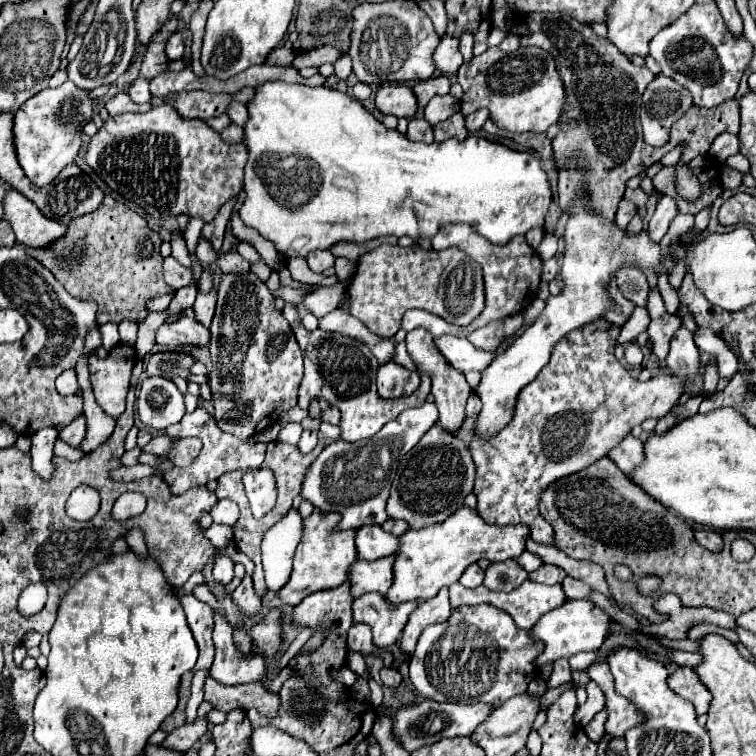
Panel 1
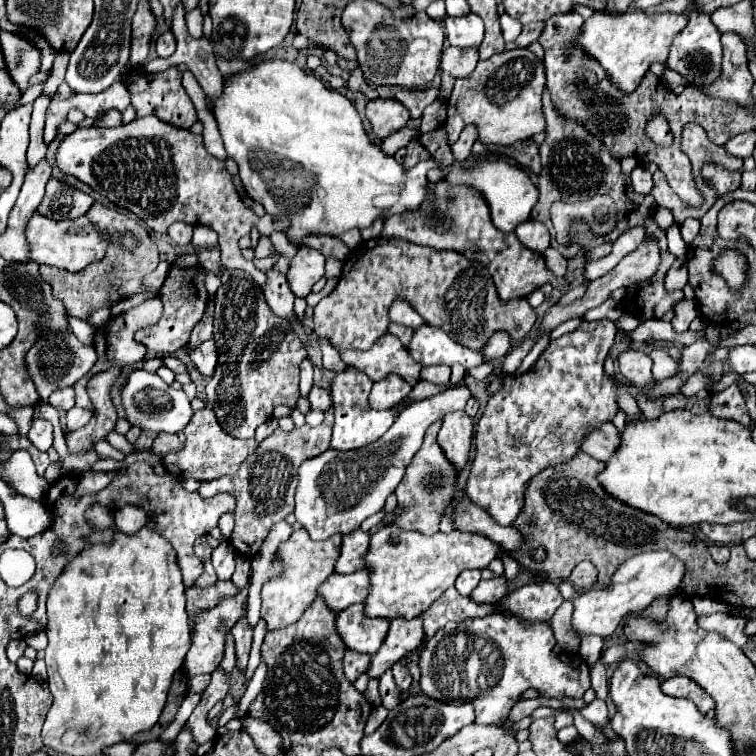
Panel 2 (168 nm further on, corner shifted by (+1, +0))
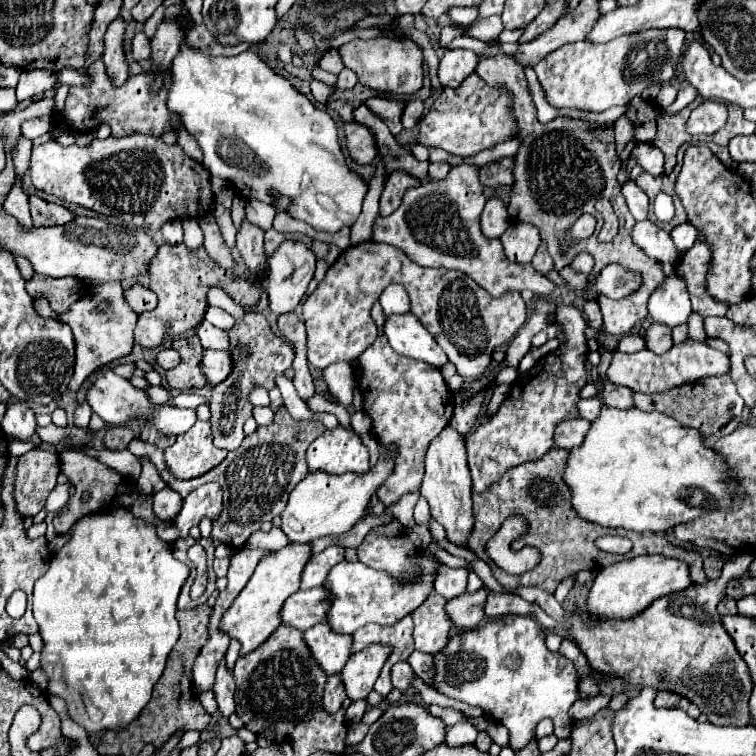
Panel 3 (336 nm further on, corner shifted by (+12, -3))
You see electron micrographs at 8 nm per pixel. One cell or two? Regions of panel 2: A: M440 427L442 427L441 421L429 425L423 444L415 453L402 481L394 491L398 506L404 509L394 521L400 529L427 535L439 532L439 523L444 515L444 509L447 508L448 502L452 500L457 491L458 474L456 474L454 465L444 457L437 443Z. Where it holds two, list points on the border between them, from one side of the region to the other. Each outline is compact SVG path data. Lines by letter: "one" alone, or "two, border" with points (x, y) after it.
A: one

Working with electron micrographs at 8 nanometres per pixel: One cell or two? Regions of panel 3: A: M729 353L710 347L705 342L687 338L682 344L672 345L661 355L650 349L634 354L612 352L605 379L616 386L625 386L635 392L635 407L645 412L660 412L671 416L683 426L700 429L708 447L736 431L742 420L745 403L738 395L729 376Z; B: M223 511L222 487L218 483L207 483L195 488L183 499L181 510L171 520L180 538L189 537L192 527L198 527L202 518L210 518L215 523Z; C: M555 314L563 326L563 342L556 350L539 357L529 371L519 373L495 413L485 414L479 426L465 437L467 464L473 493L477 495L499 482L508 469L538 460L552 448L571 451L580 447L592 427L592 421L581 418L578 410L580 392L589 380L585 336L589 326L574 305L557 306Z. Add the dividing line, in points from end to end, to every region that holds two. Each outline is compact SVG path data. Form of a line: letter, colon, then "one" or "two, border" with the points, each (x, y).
A: two, border (728, 375), (703, 377), (655, 394), (635, 393)
B: one
C: two, border (580, 418), (575, 417), (564, 420), (554, 430), (555, 446)

